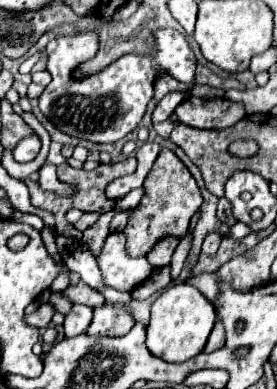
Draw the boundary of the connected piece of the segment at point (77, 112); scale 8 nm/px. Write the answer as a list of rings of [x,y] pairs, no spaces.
[[[162,29],[156,33],[158,53],[150,57],[124,55],[94,75],[82,75],[78,67],[90,61],[98,51],[96,33],[80,33],[74,37],[56,37],[48,43],[46,69],[52,75],[52,83],[40,95],[40,111],[62,133],[88,139],[94,143],[114,143],[138,127],[148,101],[154,95],[152,83],[158,69],[164,69],[182,83],[194,85],[196,57],[184,35],[174,29]]]

